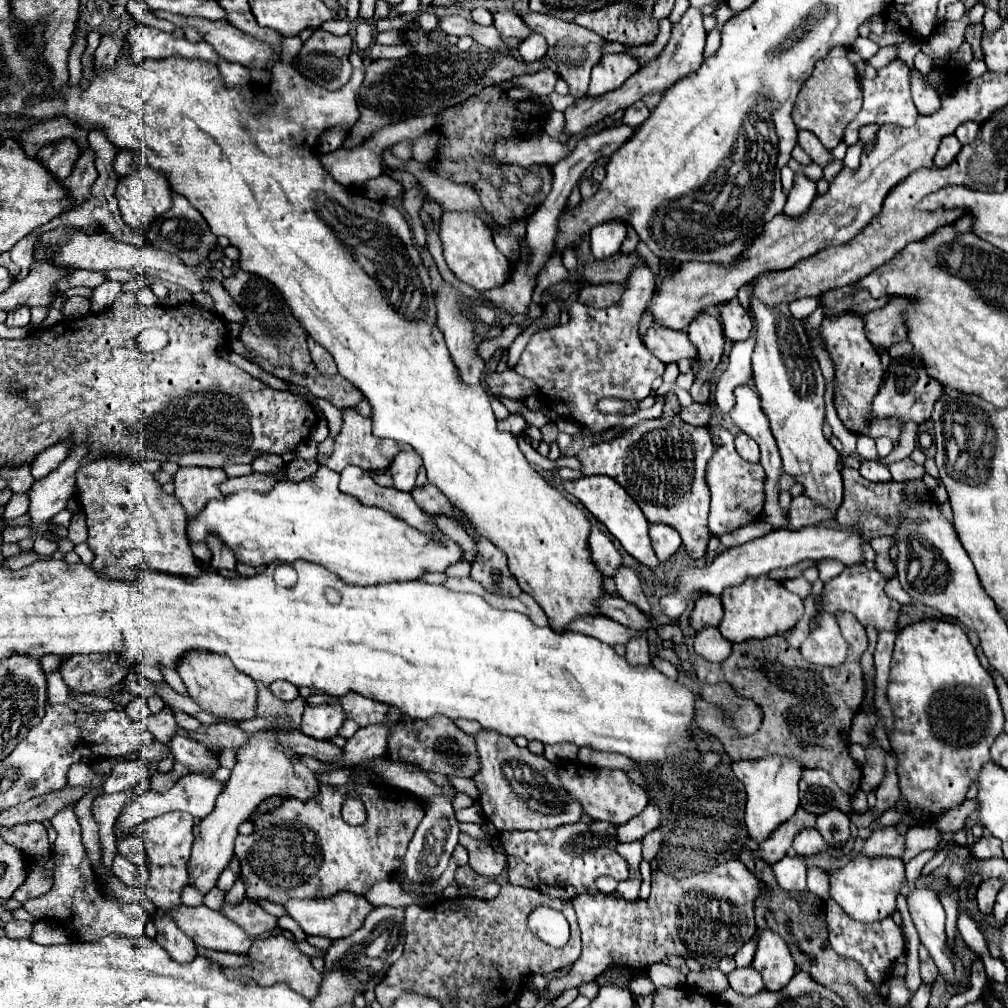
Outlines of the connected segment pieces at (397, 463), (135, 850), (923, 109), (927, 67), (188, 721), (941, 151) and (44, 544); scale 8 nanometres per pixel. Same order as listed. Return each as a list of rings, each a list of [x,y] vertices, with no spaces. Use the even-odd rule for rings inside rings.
[[[415,450],[401,451],[396,456],[396,460],[392,460],[390,464],[394,488],[410,492],[414,488],[414,478],[416,478],[420,464],[422,464],[422,458]]]
[[[126,836],[126,838],[118,838],[116,842],[118,852],[128,858],[130,862],[144,866],[144,844],[136,838],[136,836]]]
[[[912,72],[912,96],[914,96],[914,104],[918,108],[920,114],[930,116],[936,110],[940,110],[940,96],[936,90],[932,90],[920,72]]]
[[[919,51],[914,58],[914,66],[923,75],[927,75],[933,68],[933,60],[922,51]]]
[[[176,710],[176,718],[178,718],[178,724],[180,724],[184,730],[196,730],[196,728],[200,728],[200,726],[202,726],[196,718],[188,716],[188,714],[186,714],[186,712],[182,712],[182,710]]]
[[[954,134],[944,136],[944,140],[940,142],[940,148],[938,148],[936,156],[934,156],[934,166],[940,166],[940,168],[948,166],[956,158],[956,154],[960,152],[960,148],[962,148],[962,144],[956,140]]]
[[[36,538],[34,540],[34,552],[38,552],[38,554],[42,554],[42,556],[52,556],[54,552],[56,552],[56,544],[54,542],[50,542],[50,540],[46,540],[46,538]]]

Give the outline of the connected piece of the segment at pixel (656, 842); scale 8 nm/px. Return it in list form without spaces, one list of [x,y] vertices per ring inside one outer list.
[[[656,828],[652,830],[648,836],[642,838],[642,854],[646,860],[654,860],[658,850],[660,850],[660,844],[662,844],[662,830]]]

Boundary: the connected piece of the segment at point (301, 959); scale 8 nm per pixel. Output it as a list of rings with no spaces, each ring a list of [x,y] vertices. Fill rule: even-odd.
[[[284,934],[276,936],[276,938],[266,938],[266,940],[254,940],[250,952],[248,952],[252,964],[244,966],[244,968],[228,968],[228,976],[230,978],[254,978],[258,980],[262,986],[270,986],[276,982],[286,982],[290,984],[290,988],[296,988],[298,994],[302,994],[304,998],[312,1000],[314,996],[318,996],[320,992],[320,984],[322,984],[322,974],[312,966],[312,958],[304,952],[300,952],[298,944],[290,938],[286,938]]]

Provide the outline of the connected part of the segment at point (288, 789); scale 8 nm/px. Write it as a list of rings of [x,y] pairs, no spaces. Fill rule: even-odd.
[[[274,716],[274,722],[276,722],[274,726],[256,732],[256,736],[252,736],[252,740],[248,740],[244,748],[238,748],[230,780],[224,784],[224,790],[216,798],[214,810],[200,822],[200,836],[194,840],[188,870],[190,870],[190,884],[196,886],[202,894],[206,894],[210,888],[216,886],[218,876],[230,864],[234,856],[234,840],[238,836],[236,832],[238,826],[246,822],[264,800],[272,796],[282,796],[282,798],[292,796],[298,800],[308,800],[318,790],[318,780],[314,778],[314,772],[304,762],[300,762],[298,754],[294,754],[292,748],[284,748],[276,740],[276,732],[292,730],[290,720]]]

